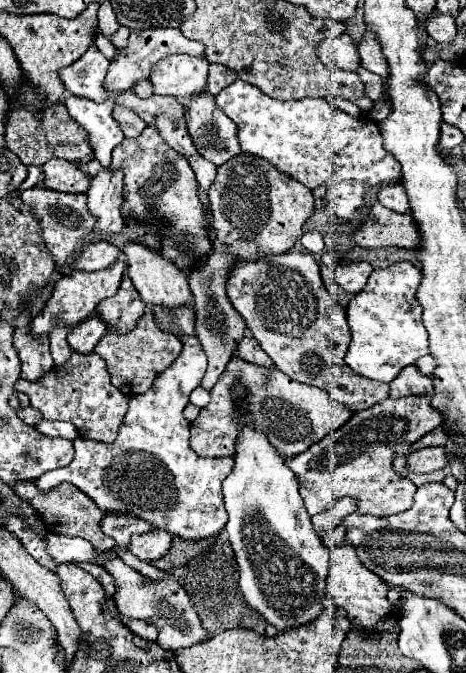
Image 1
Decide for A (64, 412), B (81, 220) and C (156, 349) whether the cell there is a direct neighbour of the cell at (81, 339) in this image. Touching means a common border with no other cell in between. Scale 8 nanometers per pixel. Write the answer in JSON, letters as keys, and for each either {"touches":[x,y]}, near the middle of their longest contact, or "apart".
{"A":{"touches":[82,353]},"B":"apart","C":{"touches":[98,341]}}

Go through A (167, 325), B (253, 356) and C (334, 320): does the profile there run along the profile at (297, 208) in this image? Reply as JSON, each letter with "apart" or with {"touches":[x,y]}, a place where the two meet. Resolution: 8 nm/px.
{"A":{"touches":[194,318]},"B":{"touches":[239,342]},"C":{"touches":[227,280]}}

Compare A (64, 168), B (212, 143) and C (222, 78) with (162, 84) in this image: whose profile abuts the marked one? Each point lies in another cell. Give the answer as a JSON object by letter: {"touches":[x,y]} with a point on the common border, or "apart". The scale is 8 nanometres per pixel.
{"A":"apart","B":{"touches":[197,92]},"C":{"touches":[207,75]}}

